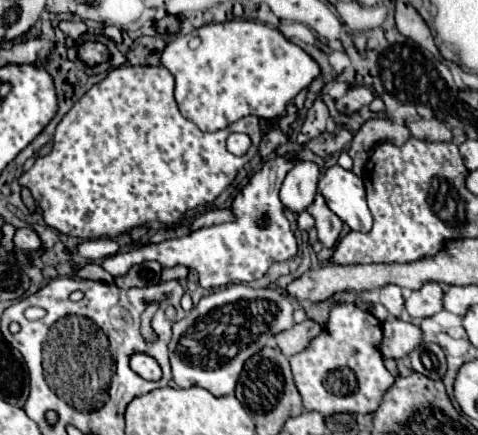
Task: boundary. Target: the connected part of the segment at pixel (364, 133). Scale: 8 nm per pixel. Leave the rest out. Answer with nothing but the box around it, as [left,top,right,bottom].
[349,118,411,176]

